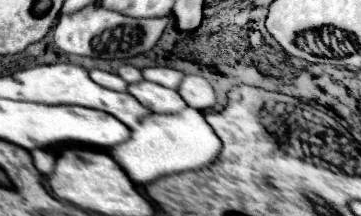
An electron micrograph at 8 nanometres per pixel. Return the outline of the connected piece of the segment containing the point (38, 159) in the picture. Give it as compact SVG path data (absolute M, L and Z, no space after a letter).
M34 149L30 155L32 155L32 161L34 161L36 169L38 169L44 177L48 177L48 175L54 171L54 161L56 161L56 157L54 157L52 151L48 151L48 149Z

